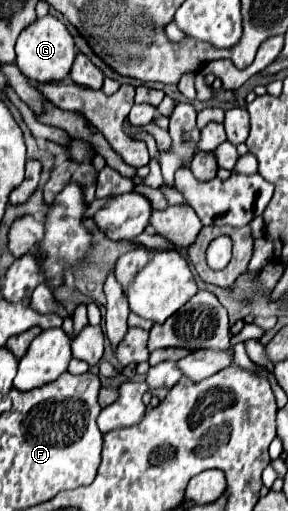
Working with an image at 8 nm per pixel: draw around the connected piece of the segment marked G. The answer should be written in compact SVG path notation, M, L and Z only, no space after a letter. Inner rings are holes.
M44 16L36 20L34 24L24 30L16 42L16 66L20 72L30 78L36 84L46 84L46 82L62 82L74 64L78 50L74 46L74 40L66 26L54 18L54 16Z

